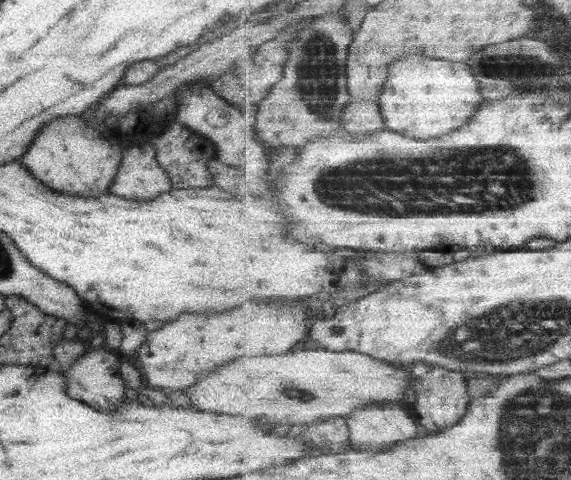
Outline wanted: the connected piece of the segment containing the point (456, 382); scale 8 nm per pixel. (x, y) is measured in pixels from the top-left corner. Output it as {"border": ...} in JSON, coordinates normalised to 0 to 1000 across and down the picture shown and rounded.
{"border":[[[739,756],[725,760],[722,777],[725,777],[722,810],[729,815],[723,827],[732,827],[729,831],[729,860],[736,865],[732,877],[757,902],[760,898],[778,898],[781,890],[792,890],[792,885],[802,885],[806,873],[813,869],[813,860],[820,856],[816,848],[823,840],[818,788],[813,790],[813,777],[799,777],[799,773],[774,769],[774,765],[750,769]]]}

